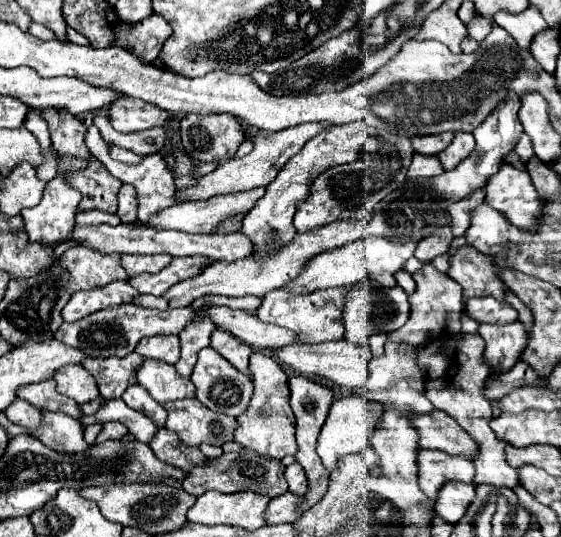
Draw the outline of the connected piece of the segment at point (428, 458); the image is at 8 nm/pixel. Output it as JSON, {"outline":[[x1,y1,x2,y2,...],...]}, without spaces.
{"outline":[[420,449,418,452,420,488,428,496,430,504,434,504,438,486,442,486,442,482,458,480,472,484,474,472,476,472,474,462,466,456,448,456,431,449]]}

